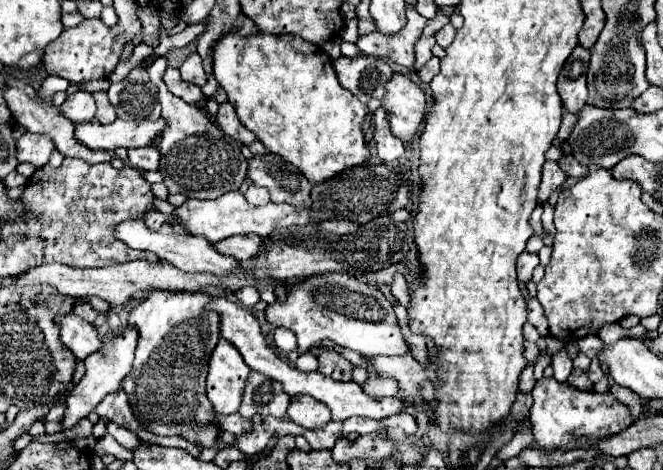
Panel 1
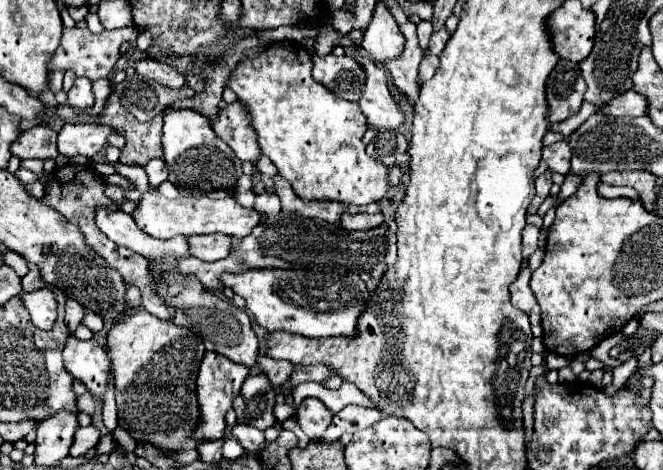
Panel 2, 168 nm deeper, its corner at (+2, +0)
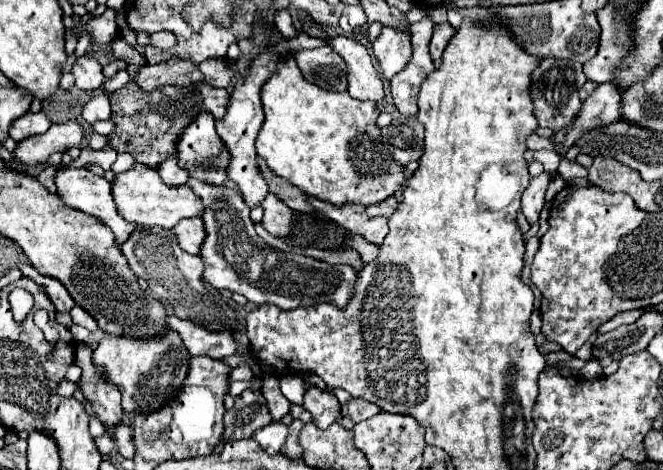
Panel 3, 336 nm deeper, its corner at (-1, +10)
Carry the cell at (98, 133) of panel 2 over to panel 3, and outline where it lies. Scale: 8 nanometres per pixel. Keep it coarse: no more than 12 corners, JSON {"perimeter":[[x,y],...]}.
{"perimeter":[[77,122],[53,124],[45,134],[17,142],[21,166],[45,164],[51,154],[85,140]]}

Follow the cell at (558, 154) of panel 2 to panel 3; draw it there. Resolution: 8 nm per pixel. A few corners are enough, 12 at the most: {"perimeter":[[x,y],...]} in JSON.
{"perimeter":[[531,134],[527,142],[527,148],[541,150],[553,150],[553,144],[549,138]]}

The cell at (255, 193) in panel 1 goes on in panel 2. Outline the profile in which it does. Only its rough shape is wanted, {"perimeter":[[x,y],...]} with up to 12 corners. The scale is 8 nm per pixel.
{"perimeter":[[256,194],[254,208],[268,216],[280,212],[276,194]]}

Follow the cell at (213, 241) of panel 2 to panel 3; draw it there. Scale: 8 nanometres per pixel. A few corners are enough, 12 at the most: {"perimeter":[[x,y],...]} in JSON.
{"perimeter":[[185,218],[173,226],[179,246],[199,254],[205,238],[201,218]]}

